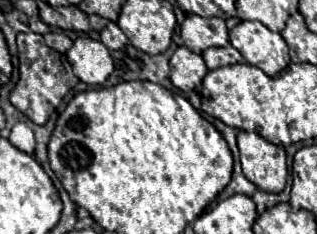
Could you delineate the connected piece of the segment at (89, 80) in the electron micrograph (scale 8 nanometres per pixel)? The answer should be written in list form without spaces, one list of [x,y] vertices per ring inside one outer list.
[[[79,36],[65,56],[73,66],[73,74],[85,84],[103,84],[113,72],[111,52],[105,44],[89,36]]]

